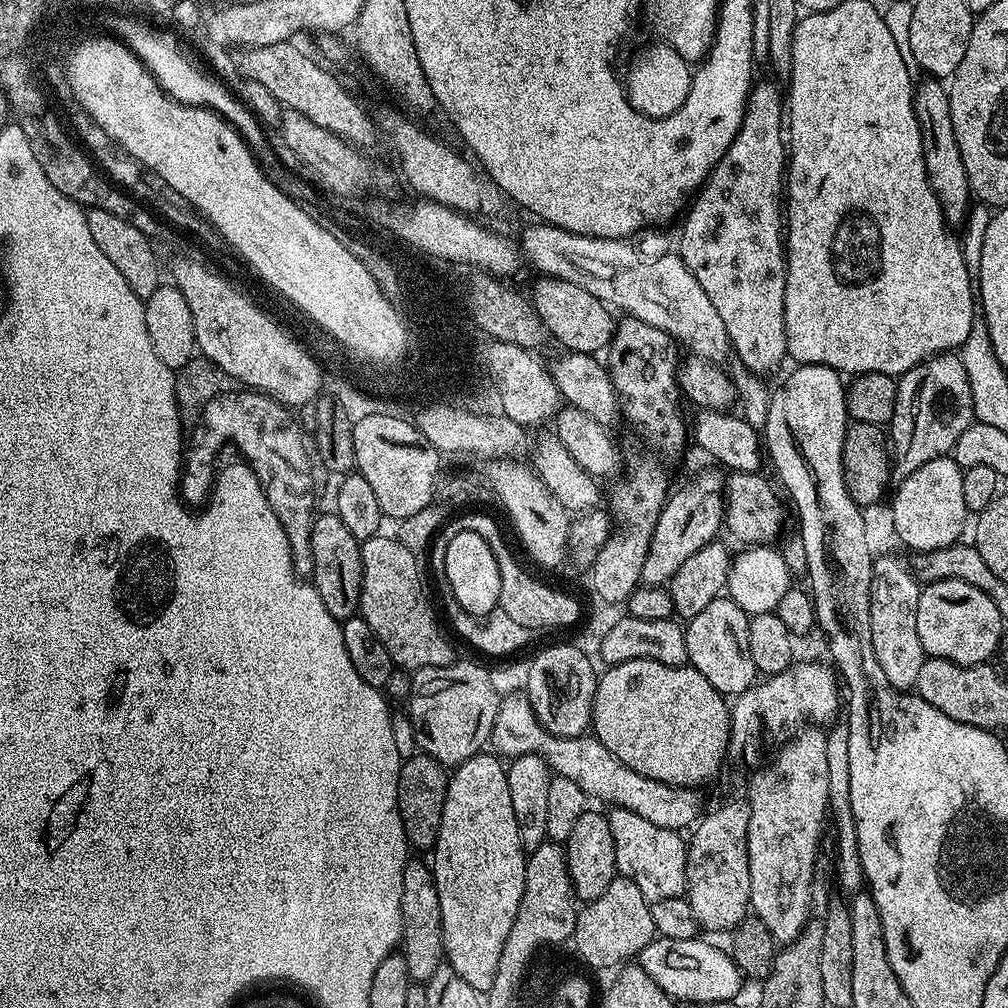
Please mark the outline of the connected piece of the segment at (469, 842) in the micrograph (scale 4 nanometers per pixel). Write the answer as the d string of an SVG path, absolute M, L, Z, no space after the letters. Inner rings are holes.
M488 755L470 757L466 762L455 765L449 775L438 838L430 852L432 877L442 906L446 962L456 971L458 978L470 982L470 986L481 994L486 994L490 986L494 986L498 958L502 958L502 946L506 946L506 934L510 934L510 926L514 926L518 902L522 902L522 890L526 886L526 849L518 838L518 822L514 822L508 770L499 755Z

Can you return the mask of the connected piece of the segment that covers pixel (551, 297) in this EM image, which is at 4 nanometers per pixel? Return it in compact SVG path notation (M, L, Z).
M540 278L530 291L530 299L538 318L546 326L553 341L557 340L562 348L569 352L587 352L600 354L612 343L618 323L613 309L603 304L590 290L582 290L582 286L574 286L574 282Z

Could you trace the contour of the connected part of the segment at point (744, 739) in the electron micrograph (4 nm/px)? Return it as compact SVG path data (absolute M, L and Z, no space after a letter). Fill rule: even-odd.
M804 660L801 664L800 661L793 662L786 670L761 679L751 688L747 688L742 695L735 697L730 708L731 751L733 753L742 751L747 746L748 739L759 734L760 728L776 732L779 728L795 729L805 722L811 722L816 726L831 725L837 719L836 711L839 708L841 711L842 708L842 684L837 673L827 663L825 664L819 664L816 660Z

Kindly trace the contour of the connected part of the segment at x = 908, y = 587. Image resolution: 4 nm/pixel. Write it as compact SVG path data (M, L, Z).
M877 555L872 562L872 589L870 590L870 638L874 658L882 666L882 674L890 686L901 690L913 687L918 670L926 655L917 631L918 598L922 591L921 581L912 575L909 565L896 556Z

